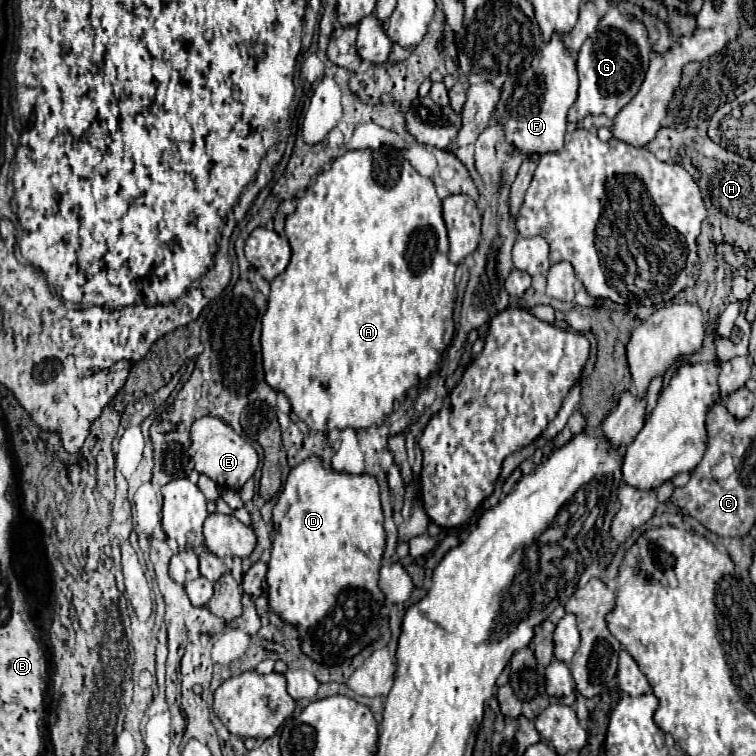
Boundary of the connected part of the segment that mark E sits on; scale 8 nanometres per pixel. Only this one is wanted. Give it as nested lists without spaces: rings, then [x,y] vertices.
[[[205,415],[191,425],[191,459],[199,473],[205,473],[223,489],[235,489],[235,491],[239,491],[253,477],[259,463],[253,445],[249,445],[219,417],[211,415]]]

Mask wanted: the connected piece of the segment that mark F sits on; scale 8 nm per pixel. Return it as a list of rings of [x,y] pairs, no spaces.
[[[555,35],[541,47],[537,57],[533,59],[531,69],[521,73],[513,95],[501,93],[501,99],[493,111],[493,121],[499,121],[501,127],[505,127],[509,143],[513,143],[513,147],[517,147],[521,155],[529,157],[533,153],[557,153],[563,147],[567,111],[577,99],[577,83],[575,59],[565,51],[561,35]]]

